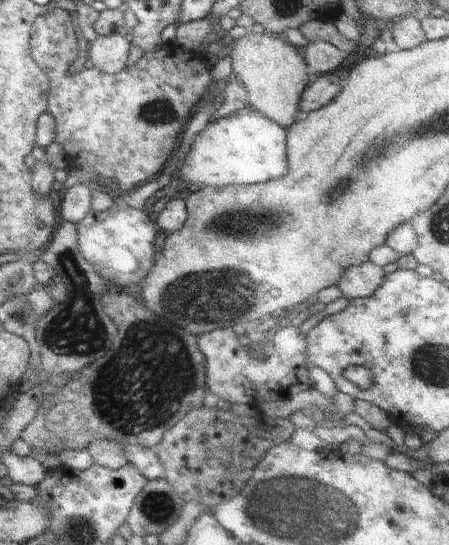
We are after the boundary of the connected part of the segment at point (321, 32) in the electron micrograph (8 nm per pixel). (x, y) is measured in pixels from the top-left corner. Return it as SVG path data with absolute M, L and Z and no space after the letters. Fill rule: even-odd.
M306 21L299 27L300 33L308 39L309 43L323 40L329 42L347 54L354 53L358 41L344 37L331 21Z

